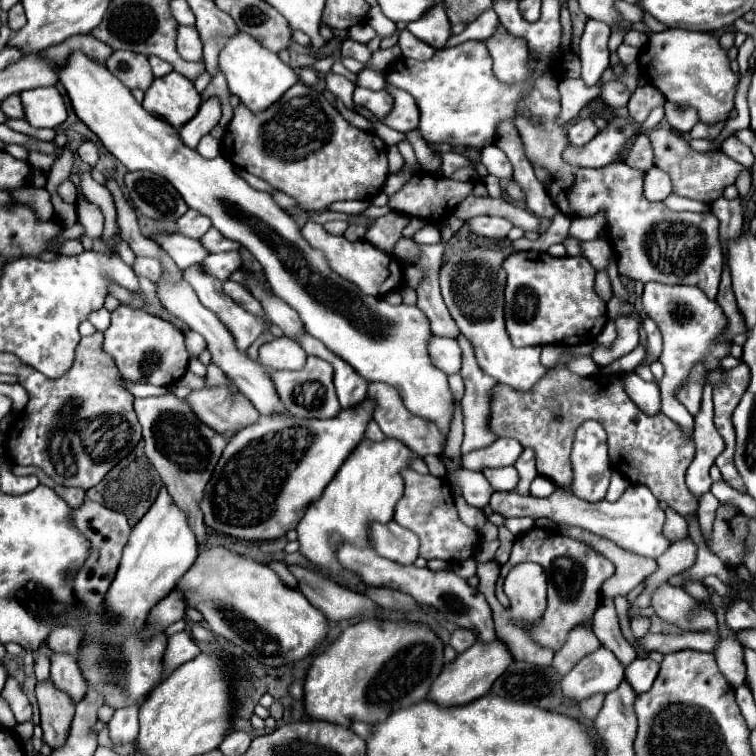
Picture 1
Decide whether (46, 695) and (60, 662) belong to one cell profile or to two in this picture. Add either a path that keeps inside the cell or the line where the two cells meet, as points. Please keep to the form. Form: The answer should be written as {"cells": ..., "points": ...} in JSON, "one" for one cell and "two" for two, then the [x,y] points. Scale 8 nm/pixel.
{"cells":"two","points":[[50,680],[57,689],[67,693],[76,704]]}

